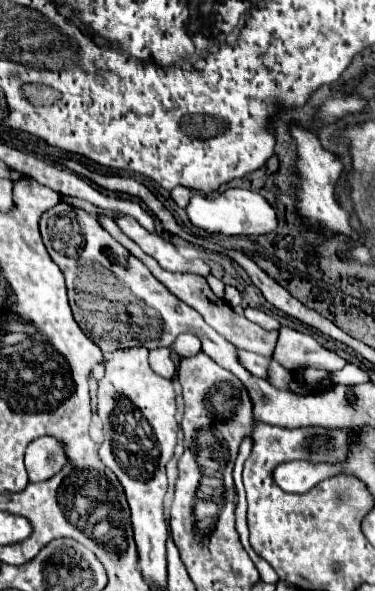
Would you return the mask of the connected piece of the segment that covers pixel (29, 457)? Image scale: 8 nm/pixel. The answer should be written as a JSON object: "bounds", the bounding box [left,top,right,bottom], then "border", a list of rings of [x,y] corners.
{"bounds":[25,436,67,482],"border":[[[51,436],[35,438],[25,452],[25,468],[29,482],[43,482],[55,476],[67,464],[63,442]]]}

